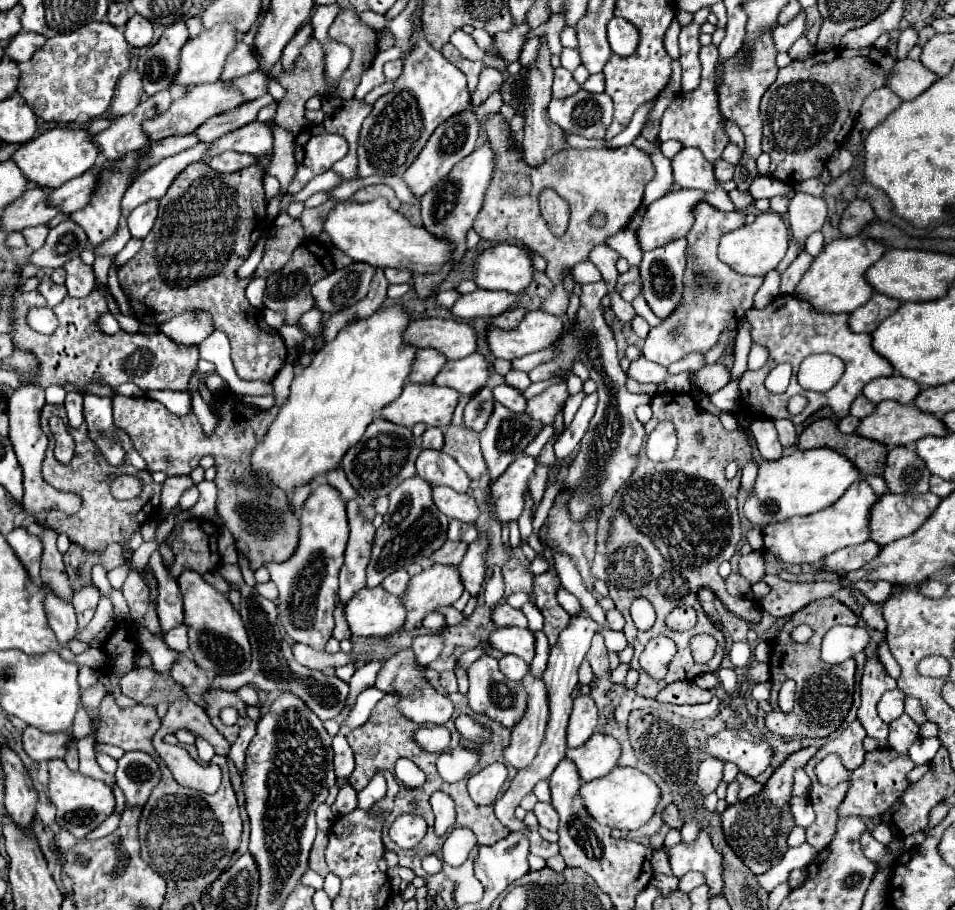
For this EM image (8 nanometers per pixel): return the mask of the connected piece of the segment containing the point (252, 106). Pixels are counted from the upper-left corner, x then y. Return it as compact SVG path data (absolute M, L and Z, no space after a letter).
M262 96L262 98L256 98L248 104L244 104L244 108L236 108L236 112L224 112L218 116L212 116L208 118L200 130L194 132L194 136L198 136L202 142L214 142L218 140L220 136L226 136L238 128L242 128L244 124L250 124L256 120L256 114L264 108L264 106L270 106L274 104L276 100L272 96Z

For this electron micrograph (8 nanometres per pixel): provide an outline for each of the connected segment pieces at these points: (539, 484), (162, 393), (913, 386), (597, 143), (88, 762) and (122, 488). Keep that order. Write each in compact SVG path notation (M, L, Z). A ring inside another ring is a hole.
M538 464L538 466L536 466L536 472L534 472L532 480L530 480L530 486L528 486L528 488L530 488L532 502L534 502L534 506L532 506L532 518L534 518L536 506L540 504L540 500L542 500L542 496L544 496L546 480L548 480L548 472L550 472L550 468L548 468L546 464Z
M158 390L158 392L148 392L150 398L164 402L164 406L168 406L170 412L176 414L186 414L190 412L190 400L192 396L188 392L172 392L172 390Z
M894 374L890 378L876 378L868 382L862 390L862 394L872 402L884 402L884 400L896 400L902 404L912 404L916 396L920 394L920 384L914 380L908 380L900 374Z
M564 134L564 140L566 140L566 146L570 148L604 148L606 146L606 140L590 140L590 138L582 138L582 136L576 136L576 134Z
M82 738L78 740L78 754L80 754L80 772L100 778L102 782L108 782L108 786L113 788L116 783L115 776L104 774L102 768L96 764L96 752L94 752L94 738Z
M108 476L111 478L109 481L110 491L116 500L132 500L138 498L142 494L142 480L138 476Z

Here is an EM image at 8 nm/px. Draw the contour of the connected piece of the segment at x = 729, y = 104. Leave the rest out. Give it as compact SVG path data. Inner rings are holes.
M768 32L768 36L764 36L764 40L760 40L760 44L756 44L756 60L752 60L752 64L748 64L748 68L736 68L736 56L732 60L728 60L728 68L724 68L724 84L718 90L722 116L728 116L730 120L734 120L746 138L744 156L736 164L736 172L734 172L734 182L740 192L748 192L750 184L758 176L756 174L756 160L762 154L762 148L760 148L762 118L760 118L758 110L760 110L762 94L768 90L768 86L776 80L776 74L778 74L774 60L776 60L776 50L774 50L774 42L772 42L772 34Z

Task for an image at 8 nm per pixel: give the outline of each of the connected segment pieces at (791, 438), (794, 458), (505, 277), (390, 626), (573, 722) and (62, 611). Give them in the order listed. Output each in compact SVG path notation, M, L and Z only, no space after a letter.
M772 418L776 430L778 430L778 436L780 436L780 444L782 446L794 446L796 444L796 430L794 430L794 424L790 420L784 420L784 418Z
M832 448L794 450L790 456L760 464L754 492L744 504L744 516L762 528L770 522L792 516L808 516L834 504L848 490L848 486L860 478L860 470L846 456L840 456L840 452L834 452Z
M496 244L478 256L474 280L484 290L522 292L534 280L532 252L516 244Z
M382 586L376 588L362 588L352 596L352 600L346 604L346 620L350 624L350 632L354 636L362 638L382 638L390 636L394 632L400 632L400 628L406 622L406 608L398 596L392 596Z
M580 696L574 700L574 708L568 724L568 748L578 748L588 742L598 724L598 708L592 696Z
M50 590L46 592L46 600L44 600L44 606L46 606L46 614L48 614L48 622L60 642L62 648L68 648L68 642L74 640L76 636L76 628L78 628L78 622L76 622L76 614L74 614L74 608L70 604L66 604L64 600L58 600Z

